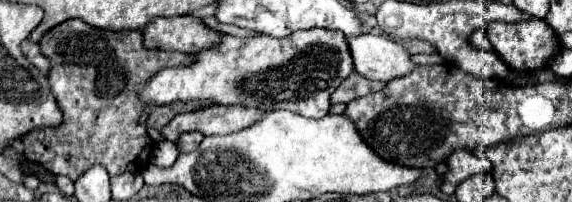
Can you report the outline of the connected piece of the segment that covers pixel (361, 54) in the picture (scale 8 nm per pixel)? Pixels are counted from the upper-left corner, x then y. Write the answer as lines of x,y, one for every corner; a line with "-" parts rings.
361,34
349,38
349,48
355,62
355,72
371,80
389,82
415,68
411,54
399,42
383,34

